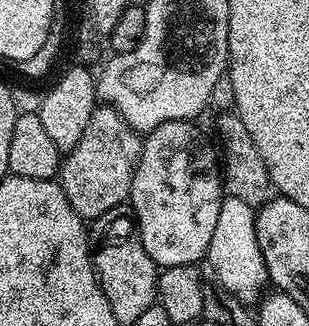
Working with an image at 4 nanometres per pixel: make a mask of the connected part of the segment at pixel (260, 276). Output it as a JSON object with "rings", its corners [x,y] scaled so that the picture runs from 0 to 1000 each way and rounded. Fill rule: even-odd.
{"rings":[[[735,598],[699,669],[699,709],[686,718],[673,776],[673,810],[693,819],[689,856],[786,926],[832,923],[867,871],[854,779],[841,779],[841,742],[828,742],[825,660],[822,632]]]}

